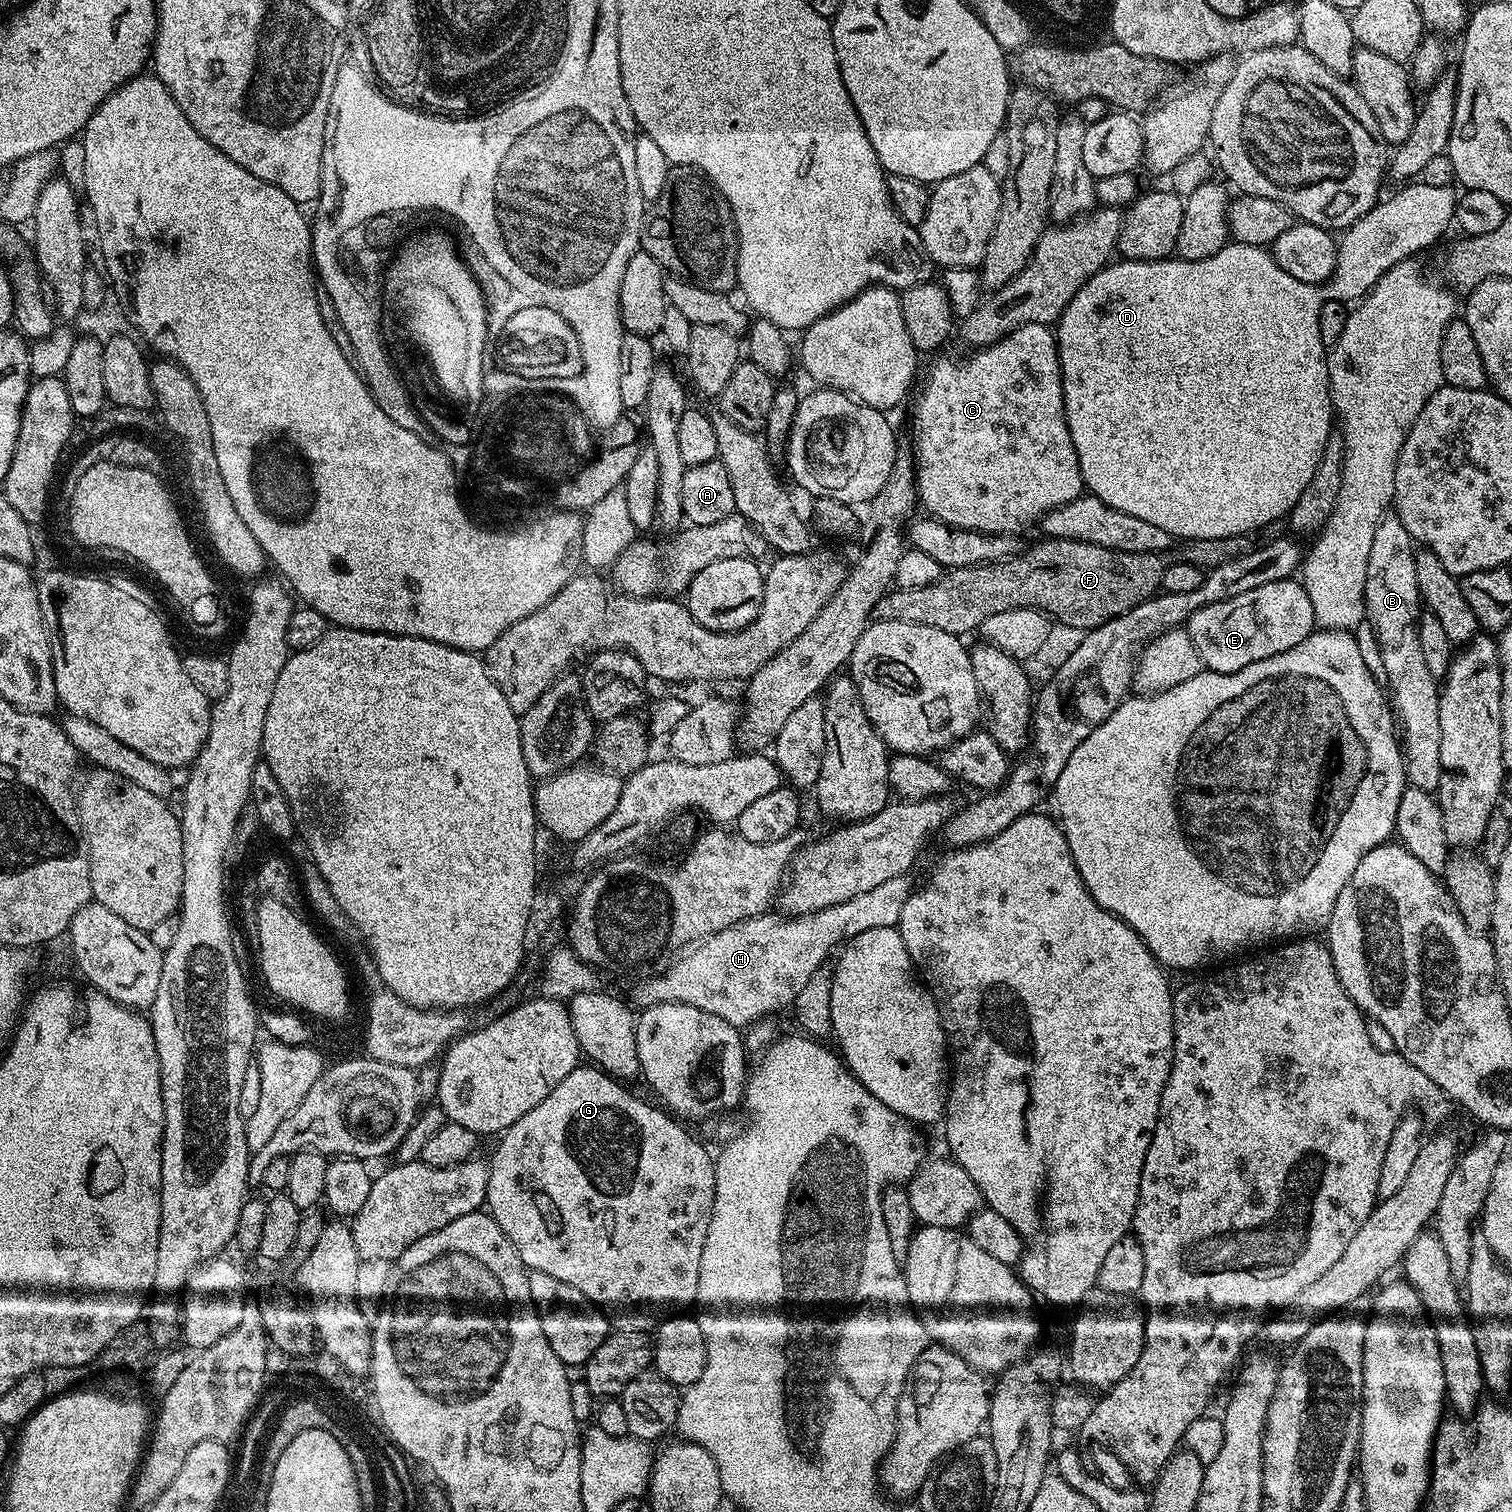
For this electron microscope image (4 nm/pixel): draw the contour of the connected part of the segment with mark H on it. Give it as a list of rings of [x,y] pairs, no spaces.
[[[907,875],[889,878],[887,882],[874,886],[874,890],[866,890],[866,894],[858,894],[858,898],[850,898],[850,902],[842,902],[838,906],[830,906],[826,910],[811,912],[809,916],[781,915],[775,920],[772,914],[751,916],[748,920],[738,922],[706,940],[699,941],[691,950],[685,951],[677,964],[672,964],[661,976],[652,976],[644,980],[632,992],[633,1005],[640,1004],[641,1009],[655,1004],[685,1004],[698,1006],[698,1010],[706,1010],[706,1014],[714,1014],[735,1028],[743,1029],[765,1018],[779,1008],[795,1005],[802,986],[814,974],[814,970],[825,967],[828,955],[835,953],[845,942],[852,940],[866,930],[894,928],[902,918],[902,906],[906,898],[914,890],[914,884],[908,881]]]

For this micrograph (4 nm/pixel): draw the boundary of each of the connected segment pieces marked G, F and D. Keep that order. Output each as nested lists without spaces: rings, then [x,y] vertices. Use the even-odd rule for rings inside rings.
[[[577,1066],[574,1070],[570,1070],[570,1074],[566,1074],[566,1078],[562,1078],[562,1082],[558,1082],[558,1086],[554,1086],[554,1090],[550,1090],[550,1094],[546,1098],[542,1098],[542,1102],[538,1102],[538,1106],[534,1106],[534,1110],[530,1110],[530,1114],[522,1114],[522,1118],[518,1118],[518,1122],[514,1122],[514,1126],[510,1126],[495,1141],[496,1153],[490,1156],[490,1167],[488,1169],[488,1199],[486,1201],[487,1211],[494,1218],[494,1222],[498,1222],[498,1226],[502,1226],[502,1230],[506,1234],[506,1238],[510,1238],[510,1242],[514,1246],[514,1250],[518,1250],[518,1254],[522,1258],[524,1267],[542,1274],[550,1274],[550,1278],[558,1278],[558,1282],[566,1282],[566,1286],[574,1286],[574,1290],[582,1290],[582,1294],[586,1294],[588,1301],[601,1312],[605,1313],[613,1325],[620,1330],[631,1330],[634,1332],[643,1332],[645,1330],[655,1329],[661,1320],[679,1313],[687,1304],[695,1305],[697,1303],[696,1295],[698,1294],[698,1266],[702,1263],[702,1246],[706,1246],[706,1230],[710,1230],[710,1218],[714,1210],[714,1194],[716,1193],[716,1161],[713,1153],[708,1153],[686,1129],[675,1115],[669,1114],[663,1107],[657,1106],[655,1103],[647,1104],[644,1100],[639,1100],[636,1096],[631,1096],[627,1092],[625,1085],[619,1079],[614,1078],[606,1072],[600,1070],[596,1066]]]
[[[1044,538],[1041,541],[1041,544],[1034,545],[1029,552],[1028,549],[1021,551],[1020,555],[1012,556],[1008,560],[945,571],[938,578],[938,582],[930,582],[930,586],[893,587],[872,607],[871,619],[934,626],[934,630],[946,630],[946,634],[964,638],[967,637],[967,632],[975,633],[982,626],[982,622],[986,622],[986,618],[994,614],[1019,608],[1039,608],[1053,621],[1061,620],[1068,628],[1087,630],[1102,626],[1114,617],[1126,614],[1126,610],[1152,599],[1161,591],[1162,574],[1169,566],[1169,561],[1158,552],[1154,554],[1115,552],[1081,540]]]
[[[1415,183],[1398,189],[1393,196],[1385,195],[1339,237],[1334,274],[1325,284],[1316,284],[1316,290],[1312,290],[1312,285],[1308,288],[1308,292],[1316,292],[1316,308],[1292,308],[1290,274],[1286,274],[1286,270],[1278,266],[1267,247],[1258,244],[1229,242],[1222,250],[1218,250],[1218,254],[1210,254],[1210,258],[1201,260],[1120,258],[1105,264],[1102,271],[1090,277],[1078,290],[1078,294],[1070,298],[1066,310],[1060,315],[1054,328],[1056,349],[1060,355],[1066,422],[1070,426],[1070,438],[1074,438],[1074,450],[1078,450],[1078,466],[1082,470],[1085,489],[1106,502],[1106,506],[1114,506],[1114,510],[1122,510],[1122,514],[1134,514],[1134,518],[1142,518],[1154,526],[1159,526],[1181,541],[1230,538],[1234,534],[1246,534],[1250,530],[1265,528],[1275,520],[1284,520],[1291,512],[1294,502],[1298,502],[1302,490],[1306,490],[1310,478],[1314,478],[1314,470],[1318,470],[1318,462],[1322,462],[1326,442],[1333,435],[1332,387],[1328,381],[1326,347],[1319,334],[1318,304],[1325,304],[1328,300],[1363,300],[1380,281],[1382,274],[1398,266],[1398,262],[1411,260],[1420,254],[1416,252],[1426,251],[1431,244],[1439,242],[1440,235],[1448,227],[1453,227],[1456,219],[1457,189],[1452,186]]]

